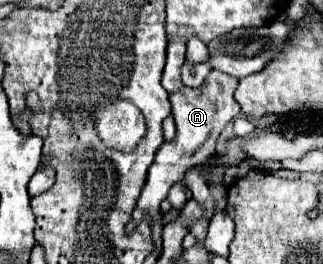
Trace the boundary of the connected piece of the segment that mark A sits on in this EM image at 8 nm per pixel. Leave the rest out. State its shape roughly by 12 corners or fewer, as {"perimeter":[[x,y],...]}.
{"perimeter":[[214,69],[171,95],[177,135],[163,143],[125,227],[159,217],[189,167],[215,153],[241,111],[237,81]]}

